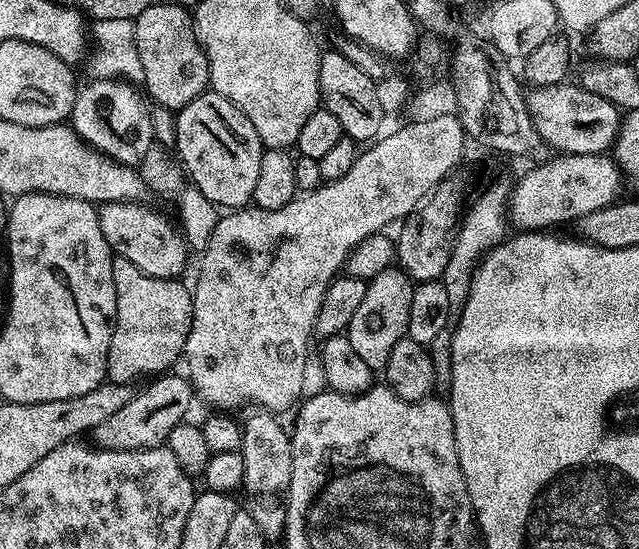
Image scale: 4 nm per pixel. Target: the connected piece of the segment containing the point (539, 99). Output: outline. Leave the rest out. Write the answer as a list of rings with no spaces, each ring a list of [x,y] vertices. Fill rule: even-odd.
[[[565,81],[558,85],[539,87],[527,92],[528,111],[534,121],[534,129],[543,137],[549,148],[565,155],[603,155],[615,144],[620,134],[622,112],[610,101],[582,89],[575,82]]]

